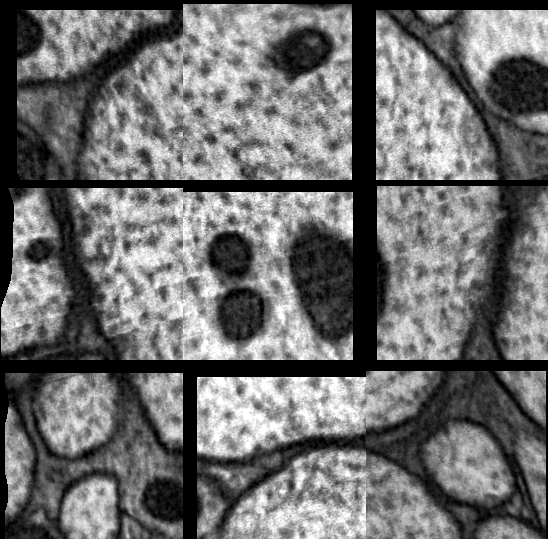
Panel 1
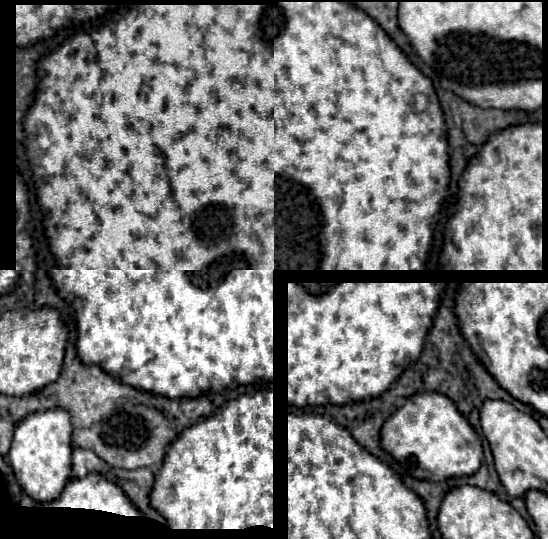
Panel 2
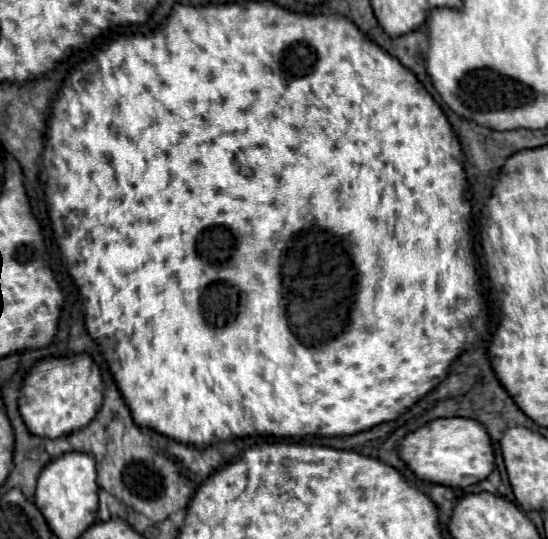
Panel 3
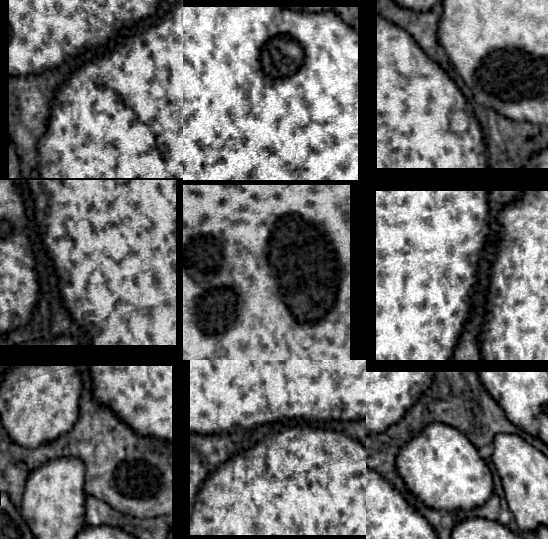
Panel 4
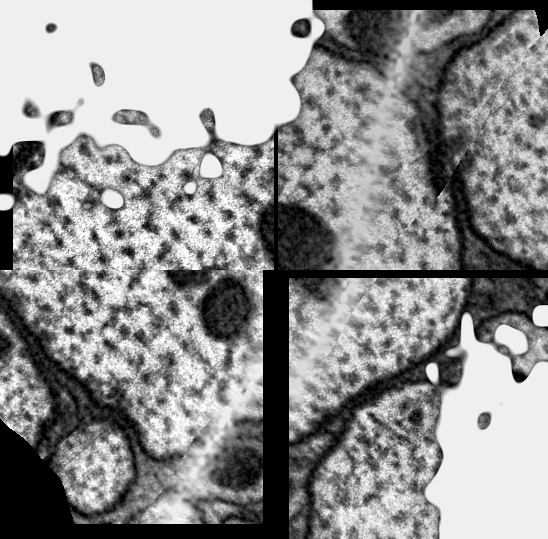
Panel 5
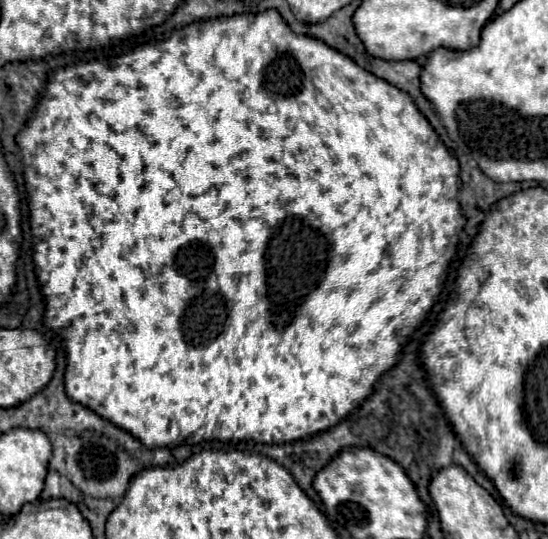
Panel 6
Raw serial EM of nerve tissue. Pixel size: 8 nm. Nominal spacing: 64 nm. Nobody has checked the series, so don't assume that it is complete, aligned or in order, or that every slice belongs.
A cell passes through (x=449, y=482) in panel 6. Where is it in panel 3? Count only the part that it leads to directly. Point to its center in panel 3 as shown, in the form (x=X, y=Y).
(x=545, y=478)

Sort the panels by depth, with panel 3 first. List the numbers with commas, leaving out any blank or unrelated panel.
3, 1, 4, 2, 5, 6

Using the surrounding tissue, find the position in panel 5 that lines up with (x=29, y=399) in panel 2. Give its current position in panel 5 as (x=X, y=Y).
(x=122, y=510)

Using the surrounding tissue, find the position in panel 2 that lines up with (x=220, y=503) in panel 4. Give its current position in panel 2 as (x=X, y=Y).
(x=190, y=465)

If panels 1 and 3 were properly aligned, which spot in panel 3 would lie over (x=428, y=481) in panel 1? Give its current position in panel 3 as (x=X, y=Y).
(x=401, y=470)

